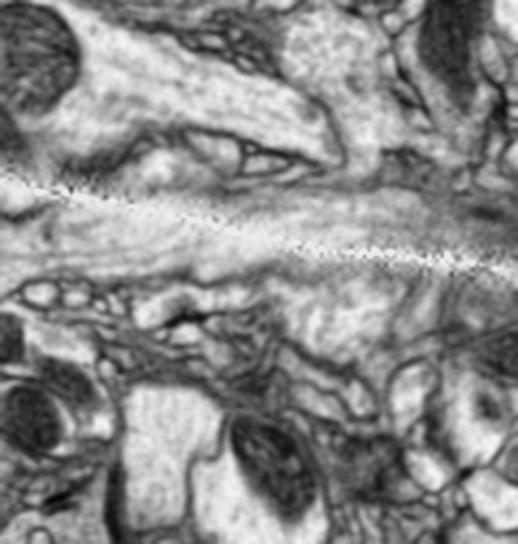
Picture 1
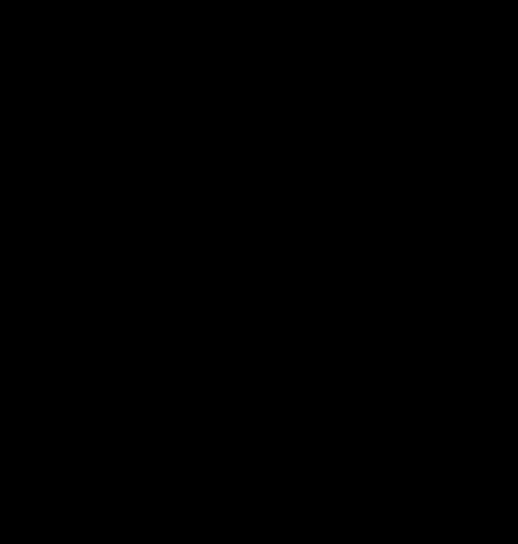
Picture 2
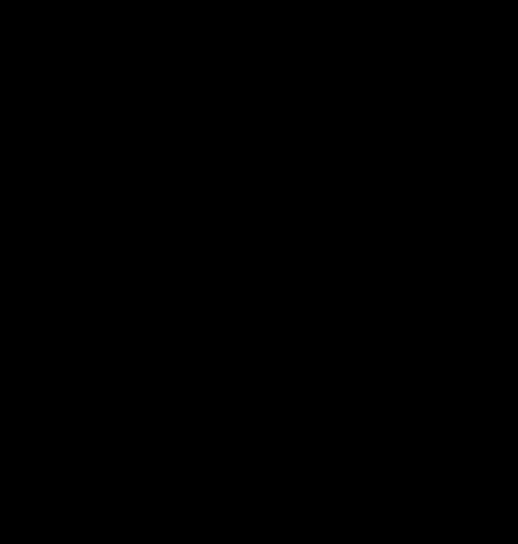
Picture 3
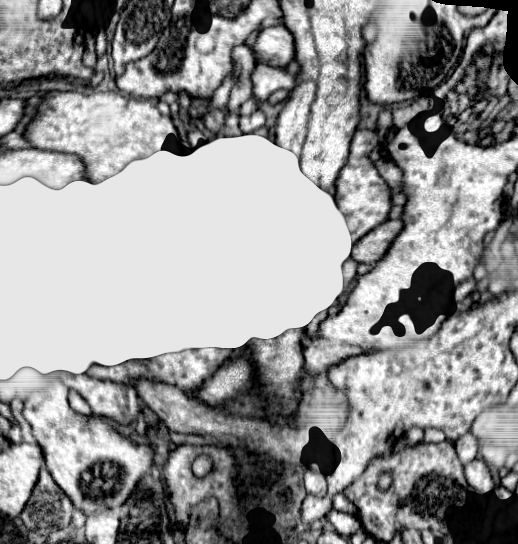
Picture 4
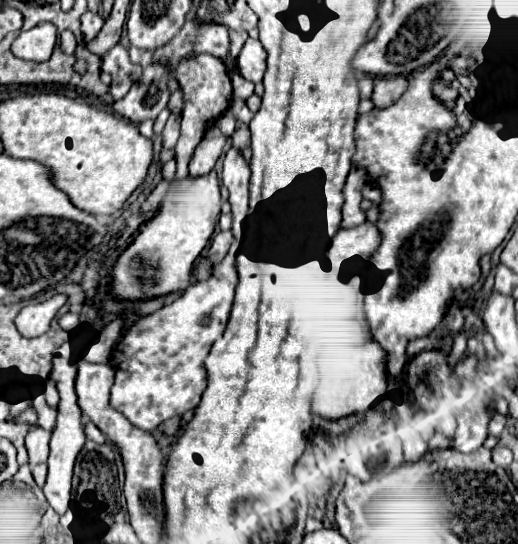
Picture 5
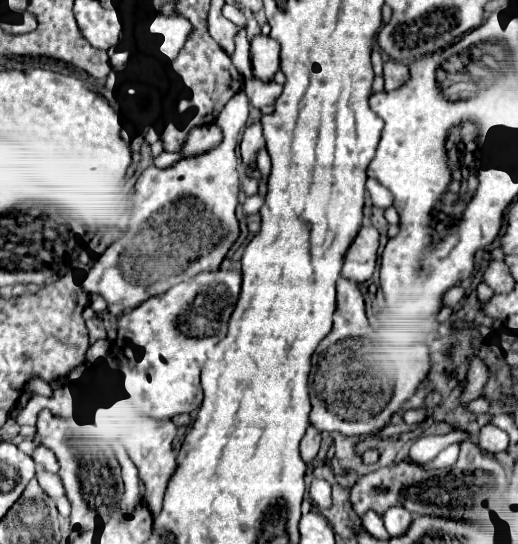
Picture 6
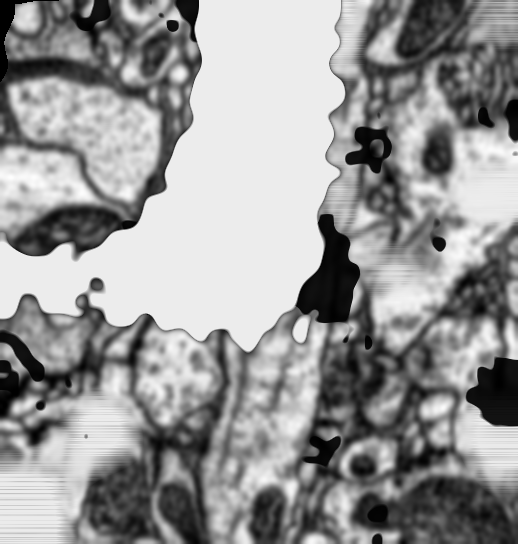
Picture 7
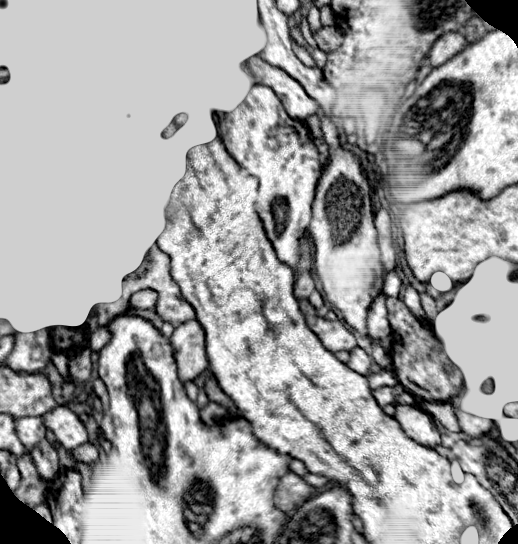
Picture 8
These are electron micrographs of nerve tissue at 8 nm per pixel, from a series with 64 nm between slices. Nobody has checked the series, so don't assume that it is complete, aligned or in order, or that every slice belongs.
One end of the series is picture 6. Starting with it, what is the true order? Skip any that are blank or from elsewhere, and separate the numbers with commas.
6, 8, 5, 7, 1, 4

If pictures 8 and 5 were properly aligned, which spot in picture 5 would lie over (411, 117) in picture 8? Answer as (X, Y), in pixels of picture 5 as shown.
(21, 277)

